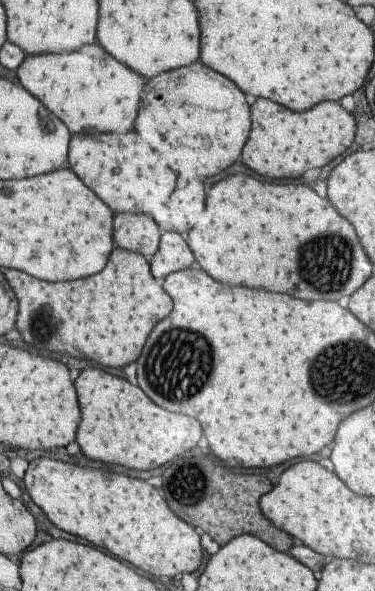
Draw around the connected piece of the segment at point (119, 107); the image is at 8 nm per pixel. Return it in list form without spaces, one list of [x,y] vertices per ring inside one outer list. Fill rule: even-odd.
[[[92,44],[84,46],[84,50],[76,50],[70,54],[39,54],[34,56],[26,55],[22,64],[17,68],[17,76],[24,90],[31,91],[36,98],[43,101],[44,106],[61,119],[72,131],[72,134],[90,134],[106,132],[130,132],[134,128],[134,120],[138,116],[138,104],[142,88],[146,84],[144,76],[138,72],[126,68],[120,64],[114,56],[110,56],[102,46]]]

